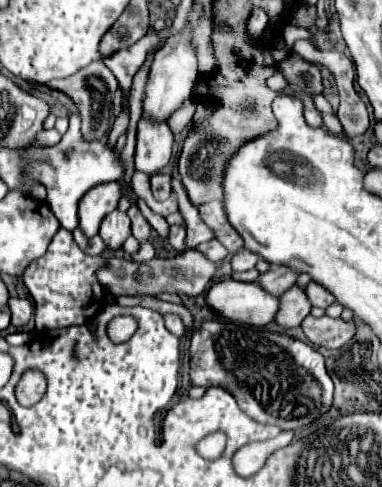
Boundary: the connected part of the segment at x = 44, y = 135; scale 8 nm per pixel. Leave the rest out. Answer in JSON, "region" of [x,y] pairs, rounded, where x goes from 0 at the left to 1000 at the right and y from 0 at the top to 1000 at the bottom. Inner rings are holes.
{"region":[[[139,263],[139,267],[113,267],[107,275],[102,275],[102,287],[86,296],[86,300],[113,300],[113,296],[123,296],[123,300],[144,300],[154,287],[160,287],[165,279]]]}

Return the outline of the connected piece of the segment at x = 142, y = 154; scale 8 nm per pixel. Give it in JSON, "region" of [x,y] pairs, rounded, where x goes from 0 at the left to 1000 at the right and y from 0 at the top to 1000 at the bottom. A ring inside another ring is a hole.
{"region":[[[374,234],[359,255],[359,308],[351,318],[353,353],[411,353],[448,324],[453,271],[427,246]]]}

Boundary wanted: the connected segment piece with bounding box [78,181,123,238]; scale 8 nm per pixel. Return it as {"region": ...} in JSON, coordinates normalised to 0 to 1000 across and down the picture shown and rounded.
{"region":[[[309,372],[275,374],[243,382],[207,415],[207,468],[223,485],[249,485],[259,476],[259,460],[280,435],[301,431],[322,402],[322,378]]]}

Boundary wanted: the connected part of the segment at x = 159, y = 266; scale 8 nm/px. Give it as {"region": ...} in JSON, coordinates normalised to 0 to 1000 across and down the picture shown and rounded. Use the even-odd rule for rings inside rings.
{"region":[[[490,513],[453,530],[401,530],[395,538],[348,538],[338,530],[285,530],[275,550],[254,559],[264,587],[296,608],[411,608],[421,600],[458,600],[490,608],[521,608],[542,595],[542,583],[563,575],[568,542],[552,538],[521,513]]]}

